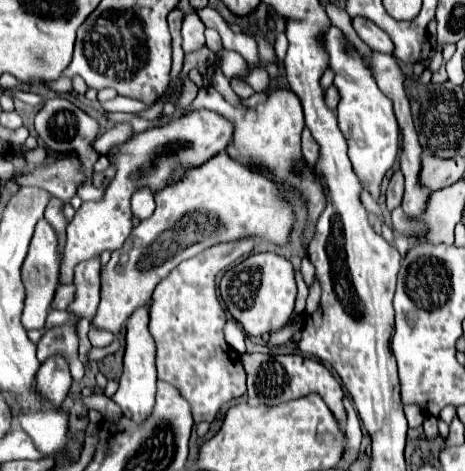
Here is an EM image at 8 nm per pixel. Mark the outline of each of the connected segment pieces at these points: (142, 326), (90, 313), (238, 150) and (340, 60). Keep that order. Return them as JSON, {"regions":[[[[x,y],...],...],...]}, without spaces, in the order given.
{"regions":[[[[150,301],[142,307],[138,307],[128,323],[126,323],[126,351],[124,351],[124,369],[120,377],[120,387],[114,393],[112,401],[122,409],[122,413],[136,423],[142,423],[150,413],[156,397],[156,345],[148,331],[148,307]]],[[[90,259],[76,267],[76,299],[68,307],[80,319],[92,319],[100,303],[100,259]]],[[[202,87],[196,95],[196,99],[192,101],[186,110],[180,111],[179,116],[184,115],[188,111],[194,109],[206,108],[224,117],[230,117],[232,125],[234,125],[234,141],[228,145],[228,153],[244,163],[244,165],[264,165],[268,167],[274,175],[278,175],[284,181],[292,181],[300,187],[302,195],[308,199],[308,211],[310,211],[310,223],[304,231],[304,241],[310,243],[310,239],[314,237],[314,227],[316,227],[316,219],[320,217],[320,213],[324,211],[324,193],[322,193],[322,185],[316,177],[316,173],[304,169],[302,173],[292,173],[292,165],[300,165],[300,135],[304,129],[304,113],[302,113],[302,103],[298,99],[298,95],[292,89],[270,89],[266,93],[266,101],[258,103],[252,109],[244,109],[244,107],[234,107],[230,105],[214,87]]],[[[330,27],[330,31],[324,35],[324,47],[330,53],[330,67],[336,73],[334,85],[338,87],[342,99],[338,103],[338,123],[348,139],[348,155],[354,165],[356,175],[366,183],[370,195],[378,199],[380,181],[388,169],[398,159],[400,151],[400,129],[392,111],[392,101],[382,95],[382,91],[376,87],[376,81],[372,79],[372,73],[360,59],[356,51],[346,51],[344,39],[340,35],[342,31],[338,27]]]]}

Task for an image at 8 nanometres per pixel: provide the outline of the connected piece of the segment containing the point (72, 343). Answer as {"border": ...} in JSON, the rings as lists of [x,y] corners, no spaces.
{"border":[[[60,325],[60,327],[52,327],[50,331],[46,331],[40,341],[38,341],[38,359],[40,363],[44,363],[48,357],[52,355],[64,355],[64,359],[68,359],[70,365],[70,373],[74,379],[82,379],[84,377],[84,365],[78,357],[78,337],[76,337],[76,327],[74,325]]]}

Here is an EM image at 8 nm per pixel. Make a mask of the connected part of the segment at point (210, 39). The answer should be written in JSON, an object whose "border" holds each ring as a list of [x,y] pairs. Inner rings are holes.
{"border":[[[206,28],[205,38],[206,38],[206,44],[209,49],[211,49],[215,53],[221,50],[222,47],[221,38],[219,37],[219,33],[216,30]]]}

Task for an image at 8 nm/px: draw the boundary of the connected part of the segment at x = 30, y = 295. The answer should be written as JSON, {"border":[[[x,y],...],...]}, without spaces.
{"border":[[[40,219],[34,231],[34,237],[30,241],[30,249],[28,255],[24,259],[24,267],[22,267],[22,283],[26,289],[26,301],[24,301],[24,313],[22,313],[22,325],[26,329],[40,329],[44,327],[54,291],[58,287],[58,273],[60,273],[60,255],[58,255],[58,239],[54,229],[50,227],[50,223],[46,223],[46,219]]]}

